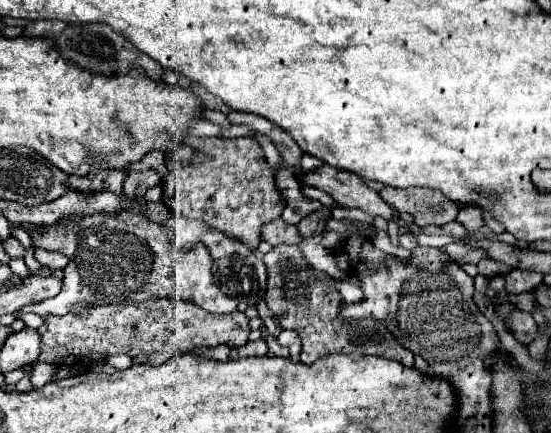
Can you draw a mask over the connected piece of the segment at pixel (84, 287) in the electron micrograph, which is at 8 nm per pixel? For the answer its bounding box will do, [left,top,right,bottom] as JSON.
[24,214,238,316]

